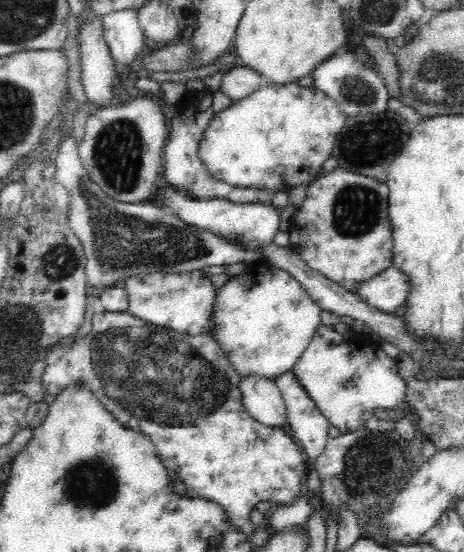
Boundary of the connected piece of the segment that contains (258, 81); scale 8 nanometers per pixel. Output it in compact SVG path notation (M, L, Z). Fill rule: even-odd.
M234 67L223 74L220 90L233 101L238 101L264 85L264 78L254 69Z

